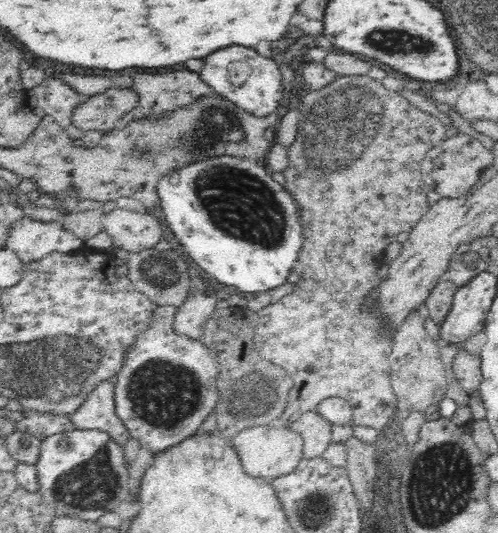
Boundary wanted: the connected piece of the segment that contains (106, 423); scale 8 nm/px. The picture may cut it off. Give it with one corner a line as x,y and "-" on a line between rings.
112,382
97,385
69,418
75,429
102,431
116,446
122,448
130,441
131,436
114,411
113,386

